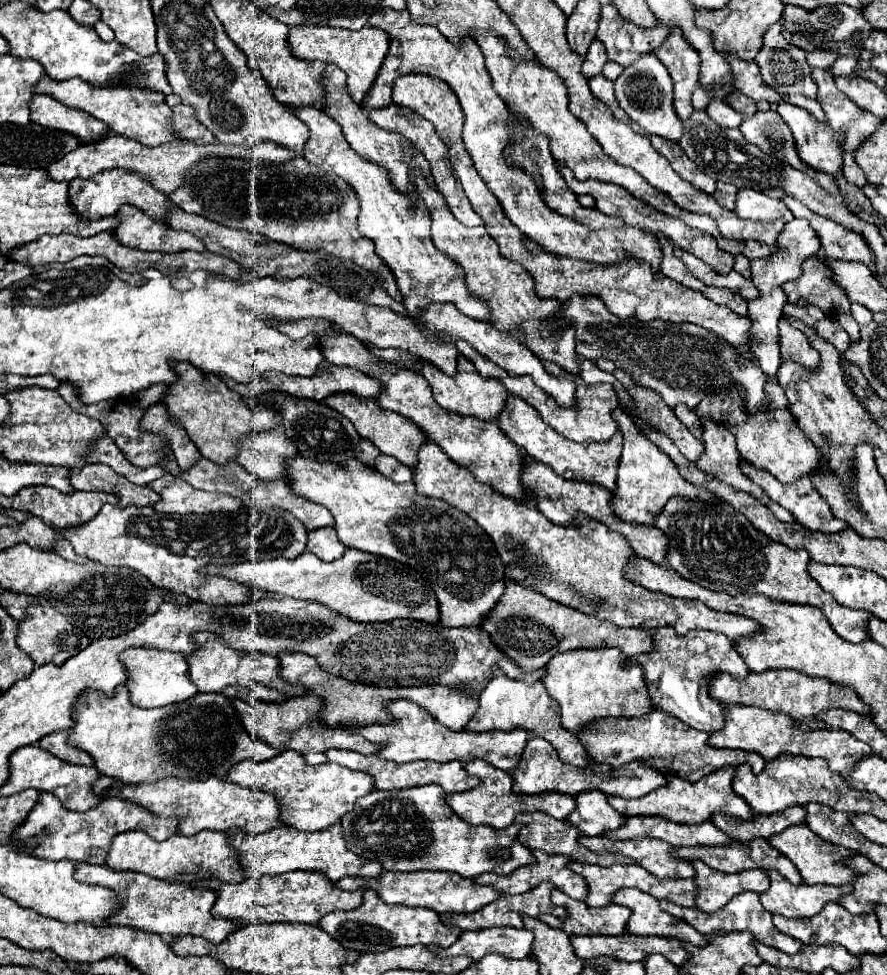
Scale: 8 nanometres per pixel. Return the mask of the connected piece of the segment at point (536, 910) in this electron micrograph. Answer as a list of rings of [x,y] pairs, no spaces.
[[[539,883],[539,887],[521,893],[521,895],[505,895],[503,903],[507,903],[507,911],[515,911],[515,915],[527,915],[527,917],[539,917],[543,913],[553,913],[563,919],[565,909],[553,907],[549,901],[553,885],[551,883]]]

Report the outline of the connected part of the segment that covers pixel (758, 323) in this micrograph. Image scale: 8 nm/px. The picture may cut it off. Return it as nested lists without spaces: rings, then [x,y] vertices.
[[[793,219],[789,223],[785,223],[783,233],[779,235],[777,243],[775,243],[777,251],[771,253],[765,259],[753,259],[751,261],[751,281],[755,283],[755,287],[759,287],[761,297],[749,301],[747,311],[749,311],[749,319],[751,319],[751,353],[755,355],[761,371],[765,375],[777,375],[777,369],[781,365],[781,353],[779,353],[779,317],[783,313],[783,305],[787,303],[787,295],[783,293],[781,285],[785,281],[797,279],[801,273],[801,263],[807,257],[813,257],[819,253],[821,249],[821,241],[817,237],[817,233],[813,231],[813,227],[805,221],[805,219]]]

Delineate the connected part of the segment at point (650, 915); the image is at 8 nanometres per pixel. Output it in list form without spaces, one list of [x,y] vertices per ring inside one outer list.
[[[623,889],[611,895],[615,905],[631,909],[631,919],[627,921],[627,933],[631,935],[657,935],[675,937],[677,919],[659,909],[659,901],[639,889]]]

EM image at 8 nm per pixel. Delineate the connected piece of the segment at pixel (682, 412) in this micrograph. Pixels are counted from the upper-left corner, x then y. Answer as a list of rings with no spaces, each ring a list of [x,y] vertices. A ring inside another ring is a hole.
[[[675,405],[675,415],[681,419],[681,423],[697,437],[697,439],[701,439],[701,423],[699,423],[699,417],[697,417],[697,413],[695,413],[695,409],[689,409],[687,405]]]

